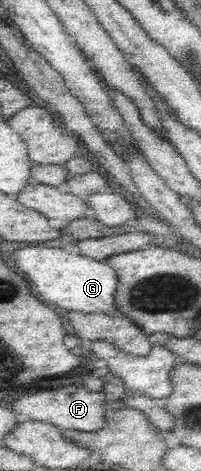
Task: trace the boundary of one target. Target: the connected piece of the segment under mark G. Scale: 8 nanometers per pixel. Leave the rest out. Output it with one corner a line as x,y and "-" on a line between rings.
24,247
16,253
18,265
28,273
27,277
36,283
38,295
42,295
42,301
57,308
61,312
80,311
84,313
102,312
109,316
119,315
115,294
120,282
118,271
113,269
106,260
92,259
78,253
75,249
62,249
62,247

